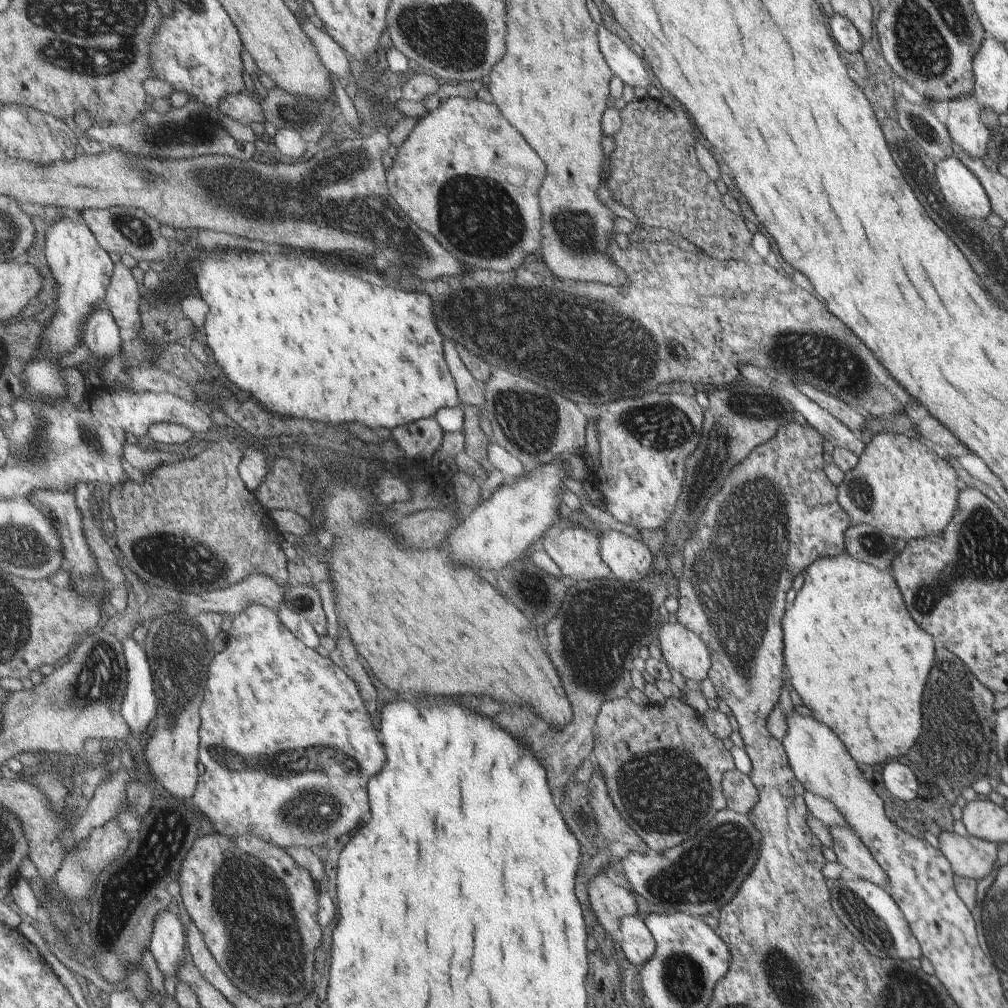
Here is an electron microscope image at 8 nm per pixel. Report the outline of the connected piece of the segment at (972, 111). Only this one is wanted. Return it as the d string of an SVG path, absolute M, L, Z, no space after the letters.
M972 94L953 98L947 103L947 117L944 125L950 139L961 147L966 155L982 158L989 140L989 131L979 119L979 104Z

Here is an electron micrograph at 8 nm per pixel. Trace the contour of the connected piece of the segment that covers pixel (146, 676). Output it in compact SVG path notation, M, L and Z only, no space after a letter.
M131 637L122 639L126 661L128 662L128 689L123 701L122 714L129 723L130 731L136 738L139 738L151 720L155 719L158 711L158 698L154 683L154 674L147 656L146 650L141 648Z

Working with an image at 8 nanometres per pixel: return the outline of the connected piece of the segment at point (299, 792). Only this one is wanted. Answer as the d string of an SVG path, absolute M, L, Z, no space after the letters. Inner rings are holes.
M257 604L233 616L232 626L226 632L225 648L215 653L210 662L206 689L203 693L204 702L200 708L202 771L193 799L203 812L203 816L211 824L215 824L217 832L229 834L229 836L251 834L271 841L283 850L289 850L289 854L297 856L297 862L301 862L301 866L307 868L317 886L322 888L321 883L327 878L327 866L319 858L321 847L328 849L336 843L336 840L345 844L345 838L349 838L349 834L353 834L353 830L357 830L357 826L363 826L365 818L369 818L369 798L365 798L365 784L373 774L377 774L383 768L383 762L385 762L385 754L381 746L381 730L377 730L377 718L369 714L369 706L365 706L365 697L357 691L357 682L353 681L353 677L349 677L346 670L341 670L339 666L336 666L331 658L321 656L317 650L307 646L296 634L293 634L293 631L281 622L278 610ZM223 750L227 750L225 756L221 754Z

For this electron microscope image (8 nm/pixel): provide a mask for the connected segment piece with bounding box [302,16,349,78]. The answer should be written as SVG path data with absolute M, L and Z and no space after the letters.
M315 16L302 20L302 26L316 46L325 66L335 77L349 76L349 66L346 64L345 49L325 30L316 23Z

